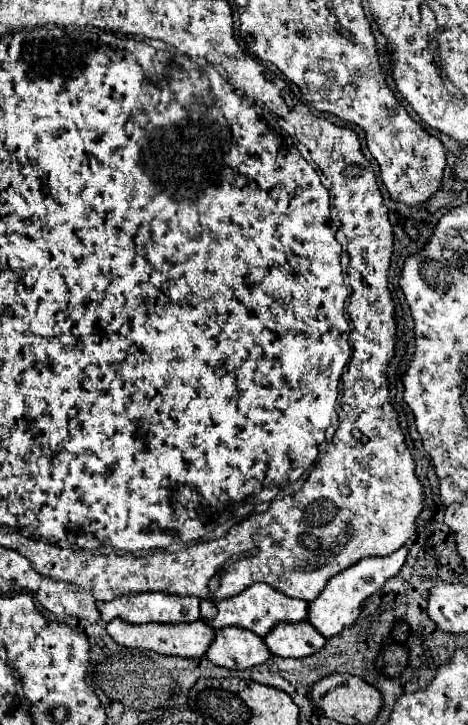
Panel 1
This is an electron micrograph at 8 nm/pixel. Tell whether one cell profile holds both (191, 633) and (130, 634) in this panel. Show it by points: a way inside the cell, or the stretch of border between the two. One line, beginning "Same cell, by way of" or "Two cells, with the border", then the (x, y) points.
Same cell, by way of (161, 632)

